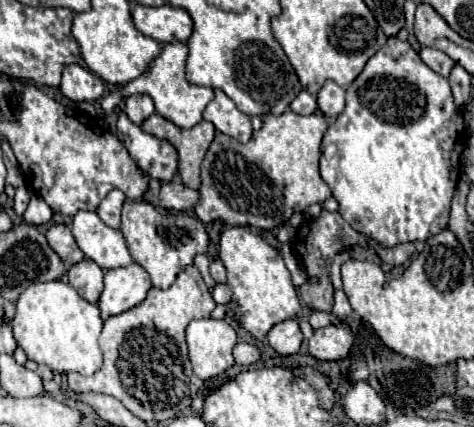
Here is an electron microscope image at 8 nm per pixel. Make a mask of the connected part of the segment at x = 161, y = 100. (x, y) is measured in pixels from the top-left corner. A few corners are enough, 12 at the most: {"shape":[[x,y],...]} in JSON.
{"shape":[[172,42],[144,74],[106,96],[108,108],[148,94],[178,128],[202,120],[214,90],[184,76],[188,46]]}

